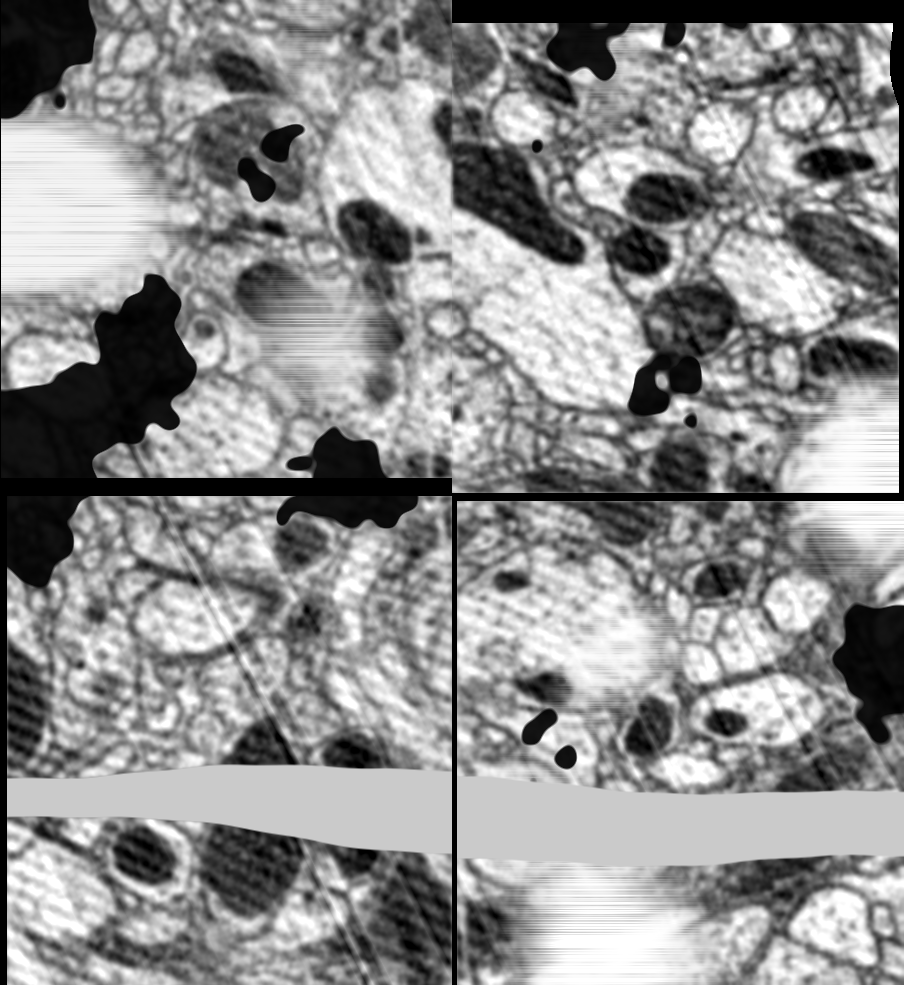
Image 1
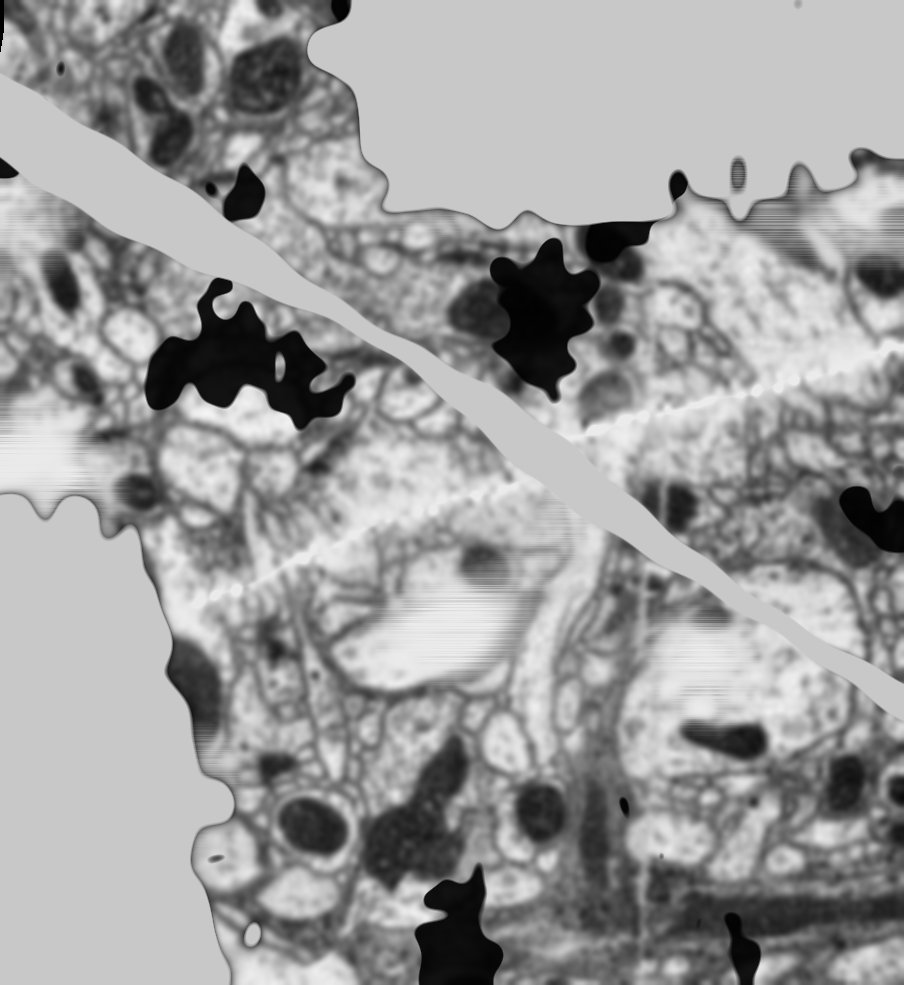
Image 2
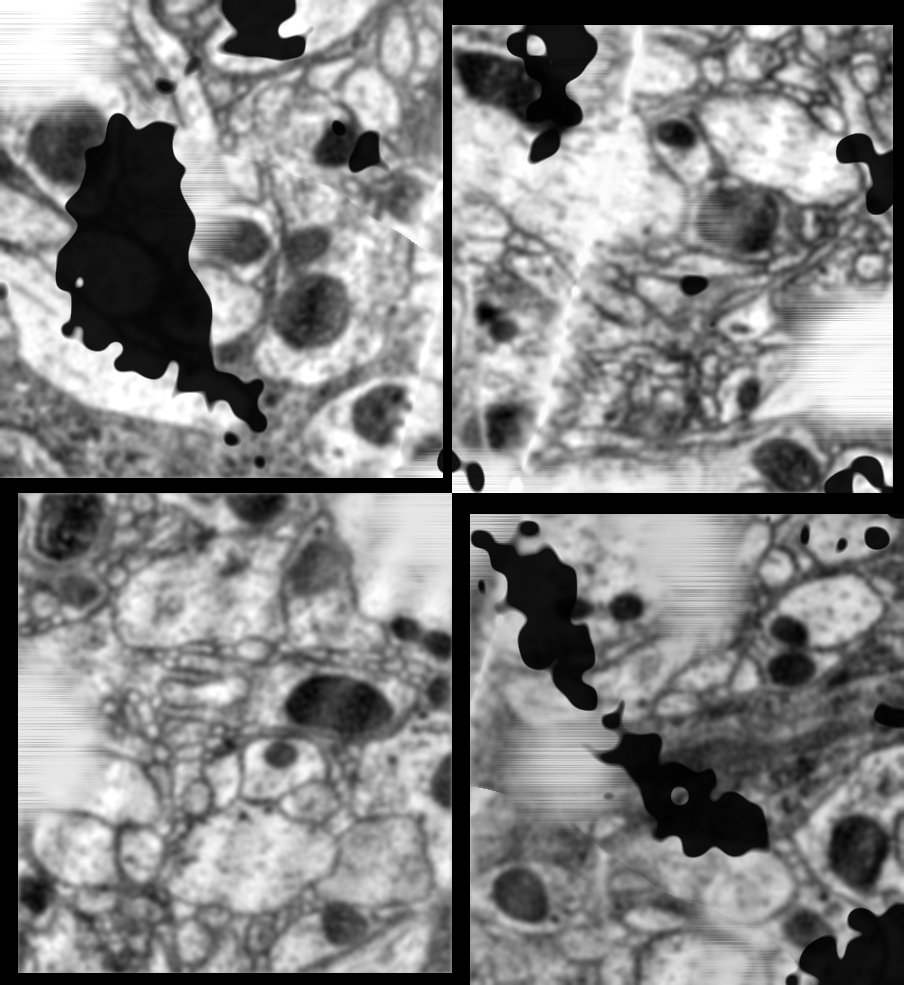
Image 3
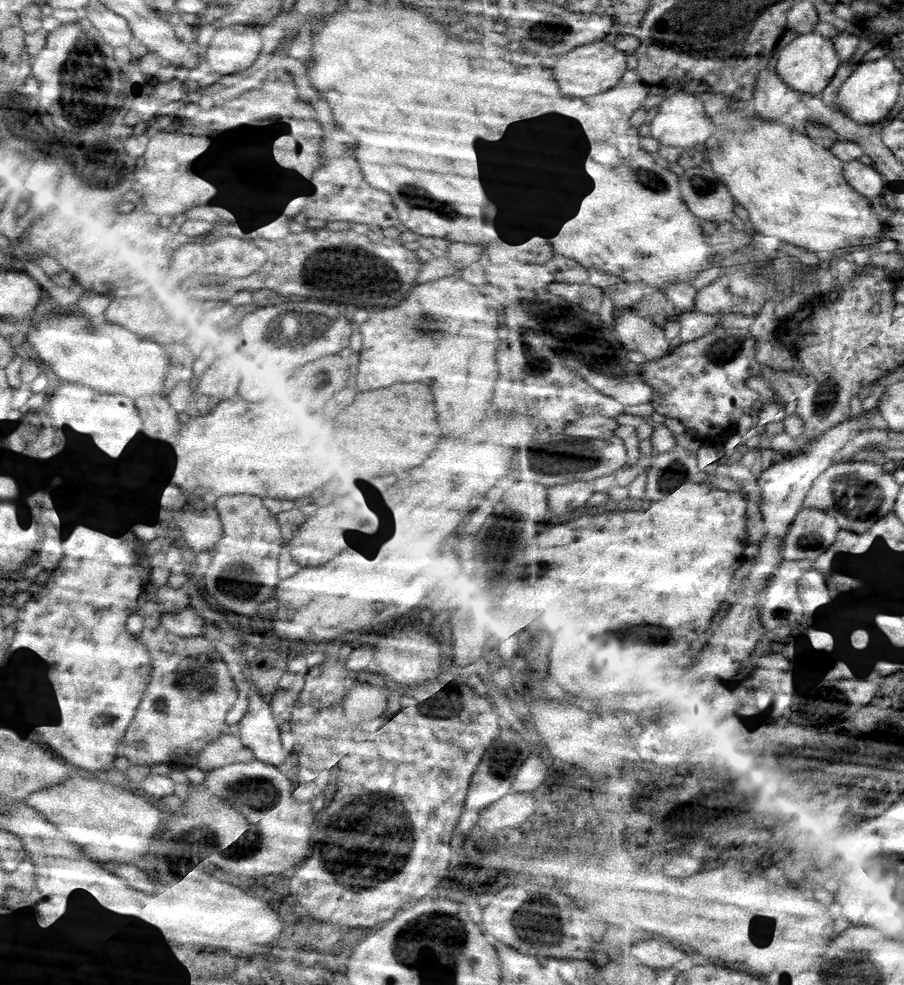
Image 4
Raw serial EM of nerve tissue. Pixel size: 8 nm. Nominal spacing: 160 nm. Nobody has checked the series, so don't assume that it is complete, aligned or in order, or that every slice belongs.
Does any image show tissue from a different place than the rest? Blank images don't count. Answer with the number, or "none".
none

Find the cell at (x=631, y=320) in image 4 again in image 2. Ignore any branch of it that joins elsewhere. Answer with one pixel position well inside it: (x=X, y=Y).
(x=814, y=452)

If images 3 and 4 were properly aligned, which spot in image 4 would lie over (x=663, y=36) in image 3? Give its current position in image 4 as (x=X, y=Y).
(x=705, y=94)

